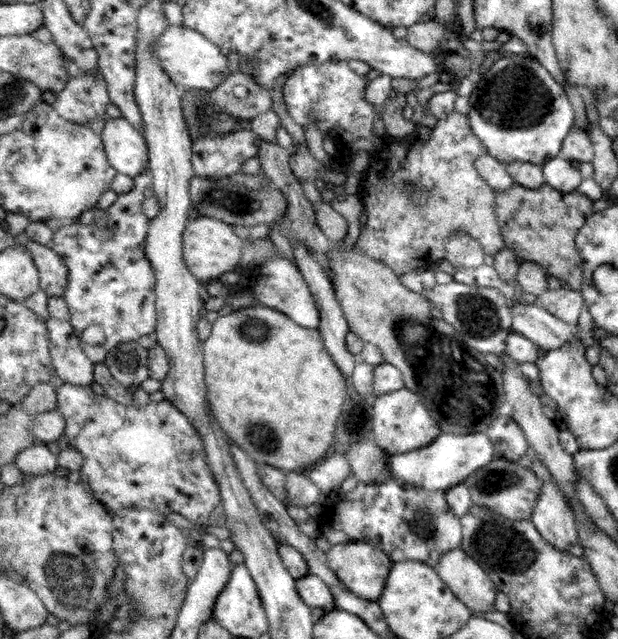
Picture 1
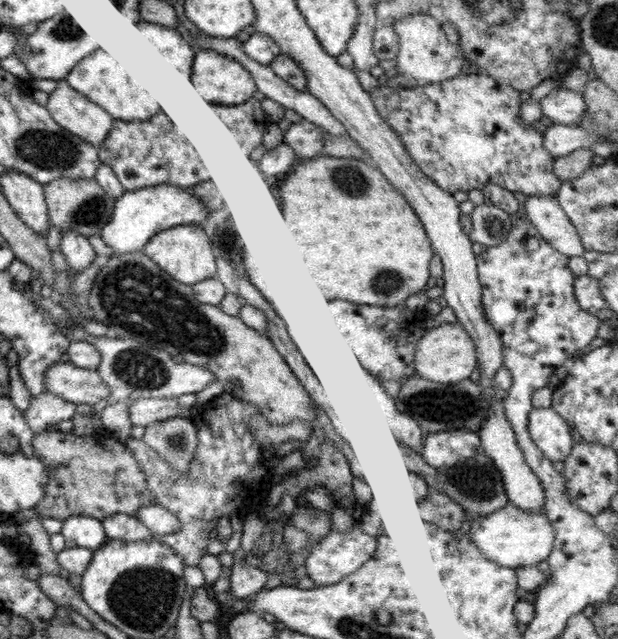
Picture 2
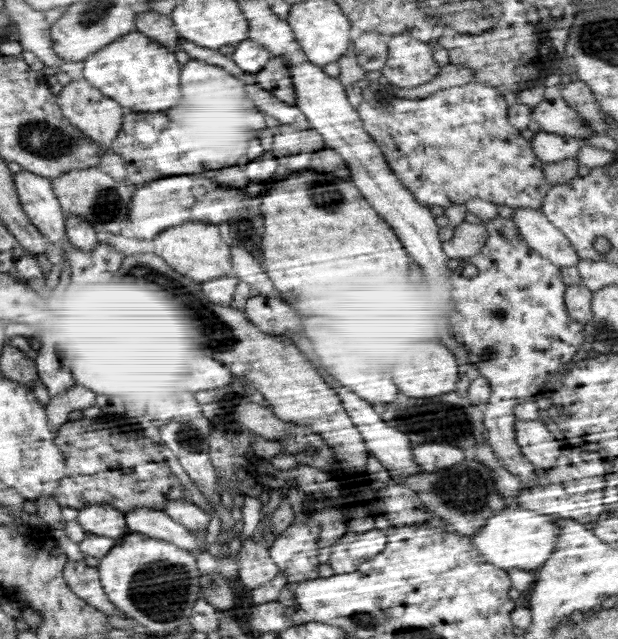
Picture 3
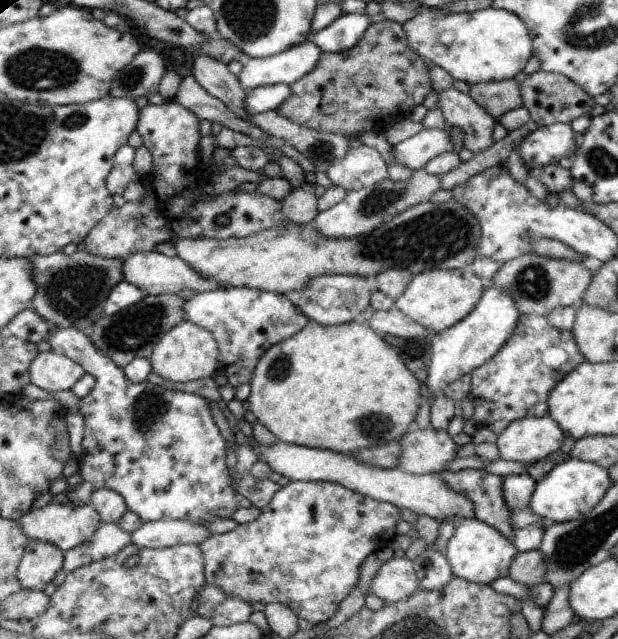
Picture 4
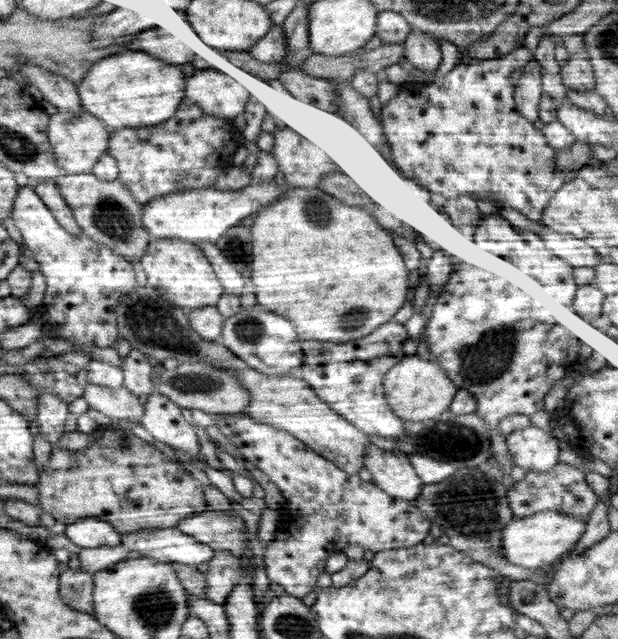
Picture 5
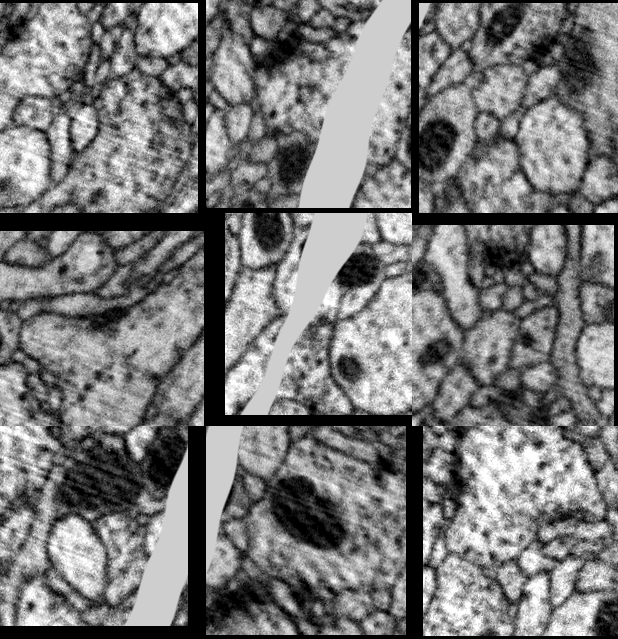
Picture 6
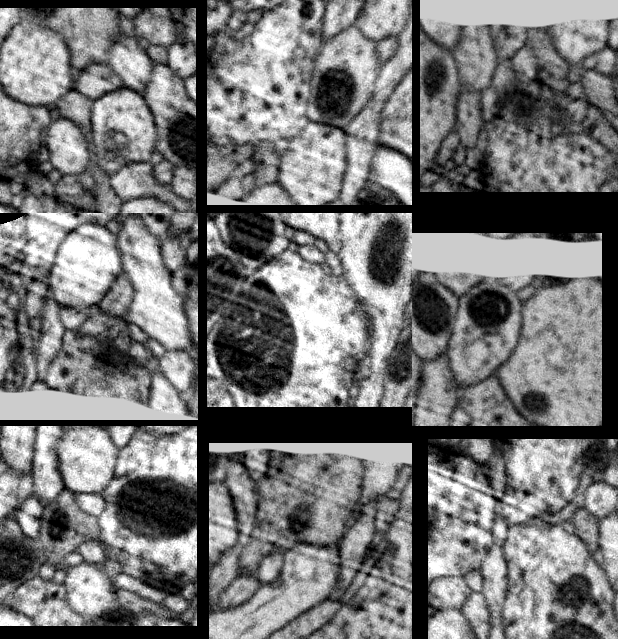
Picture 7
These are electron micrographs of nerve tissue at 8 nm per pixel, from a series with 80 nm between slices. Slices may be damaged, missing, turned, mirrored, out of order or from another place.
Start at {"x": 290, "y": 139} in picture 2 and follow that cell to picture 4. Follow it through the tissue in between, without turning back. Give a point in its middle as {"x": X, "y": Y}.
{"x": 424, "y": 449}

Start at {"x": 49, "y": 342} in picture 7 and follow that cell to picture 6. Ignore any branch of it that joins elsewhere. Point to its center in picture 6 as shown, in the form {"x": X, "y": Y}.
{"x": 123, "y": 60}

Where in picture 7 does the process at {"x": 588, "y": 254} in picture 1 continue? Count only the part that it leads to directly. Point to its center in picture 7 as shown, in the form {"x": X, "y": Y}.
{"x": 87, "y": 260}

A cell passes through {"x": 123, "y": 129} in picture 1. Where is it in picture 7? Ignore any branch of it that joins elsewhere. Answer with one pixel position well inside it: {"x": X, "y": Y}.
{"x": 86, "y": 586}

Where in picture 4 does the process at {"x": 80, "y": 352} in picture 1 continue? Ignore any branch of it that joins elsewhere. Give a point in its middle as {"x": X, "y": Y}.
{"x": 164, "y": 532}

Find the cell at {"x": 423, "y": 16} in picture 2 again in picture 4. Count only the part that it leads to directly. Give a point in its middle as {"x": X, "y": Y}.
{"x": 396, "y": 580}

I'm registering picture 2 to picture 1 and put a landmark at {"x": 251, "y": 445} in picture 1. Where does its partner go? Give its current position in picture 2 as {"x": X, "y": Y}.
{"x": 358, "y": 170}

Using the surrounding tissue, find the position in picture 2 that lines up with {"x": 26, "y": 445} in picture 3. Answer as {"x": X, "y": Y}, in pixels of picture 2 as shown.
{"x": 6, "y": 457}

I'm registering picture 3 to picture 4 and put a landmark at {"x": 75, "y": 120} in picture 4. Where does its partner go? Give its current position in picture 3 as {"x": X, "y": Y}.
{"x": 362, "y": 622}

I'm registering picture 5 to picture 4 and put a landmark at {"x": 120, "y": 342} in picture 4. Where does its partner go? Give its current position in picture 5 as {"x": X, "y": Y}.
{"x": 459, "y": 435}

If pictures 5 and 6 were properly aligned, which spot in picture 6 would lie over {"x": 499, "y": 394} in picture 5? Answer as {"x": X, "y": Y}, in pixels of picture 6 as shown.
{"x": 265, "y": 522}

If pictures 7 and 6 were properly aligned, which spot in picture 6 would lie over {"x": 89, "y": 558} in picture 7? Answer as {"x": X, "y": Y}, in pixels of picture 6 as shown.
{"x": 233, "y": 538}

